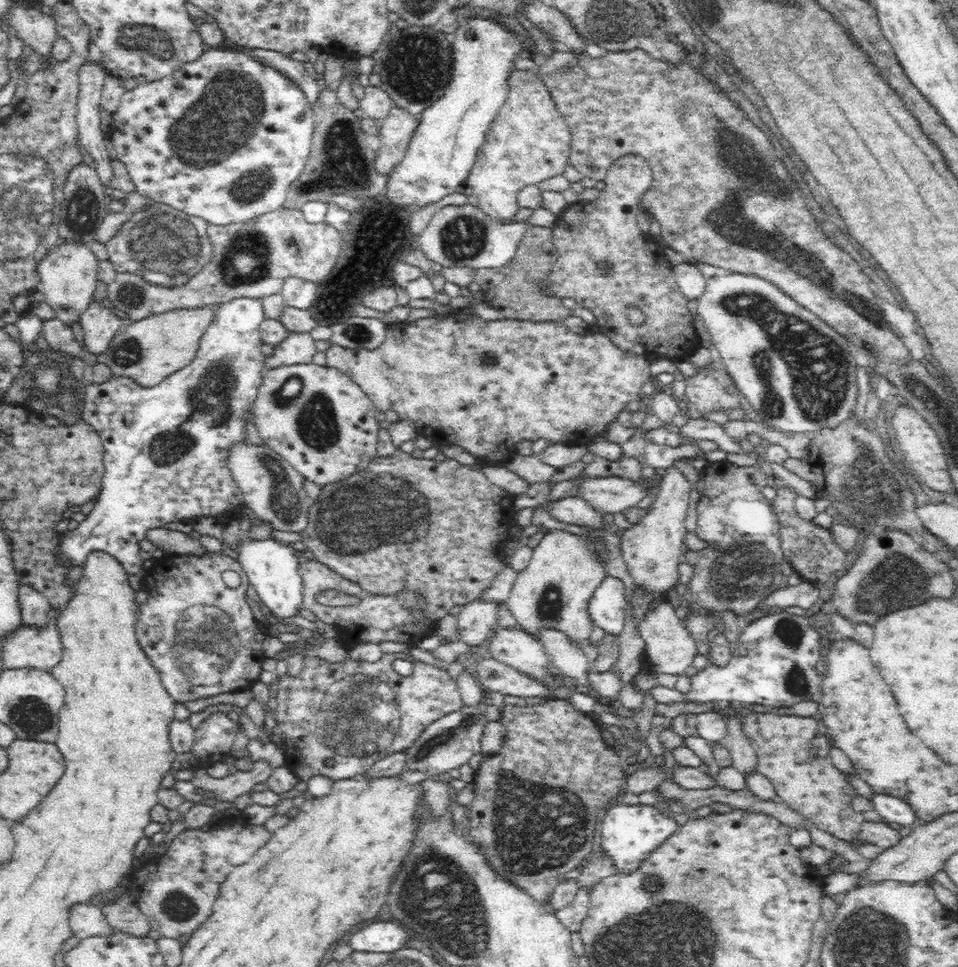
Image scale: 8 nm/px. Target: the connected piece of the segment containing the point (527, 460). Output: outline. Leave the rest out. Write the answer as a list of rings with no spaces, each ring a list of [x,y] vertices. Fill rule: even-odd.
[[[537,454],[531,456],[516,455],[514,458],[508,458],[505,462],[496,463],[495,465],[504,467],[508,472],[519,476],[530,485],[548,482],[558,472],[556,467],[548,466],[548,464],[540,461]]]

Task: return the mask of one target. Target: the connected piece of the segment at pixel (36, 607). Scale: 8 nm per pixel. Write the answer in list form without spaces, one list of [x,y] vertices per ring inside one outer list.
[[[19,584],[18,592],[25,626],[44,628],[54,621],[55,615],[51,613],[48,599],[41,592],[26,584]]]

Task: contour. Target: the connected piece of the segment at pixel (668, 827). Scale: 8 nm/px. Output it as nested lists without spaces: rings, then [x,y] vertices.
[[[619,803],[608,809],[602,820],[602,826],[599,827],[600,836],[602,836],[600,855],[609,859],[616,872],[631,875],[652,856],[652,852],[656,851],[660,844],[666,843],[680,828],[674,816],[668,816],[658,808],[641,805],[627,806]]]

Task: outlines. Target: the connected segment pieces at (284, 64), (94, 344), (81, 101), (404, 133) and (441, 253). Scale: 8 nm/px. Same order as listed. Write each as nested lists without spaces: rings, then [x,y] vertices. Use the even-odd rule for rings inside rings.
[[[234,43],[231,44],[231,50],[239,50],[239,52],[251,56],[254,60],[258,60],[262,64],[281,72],[304,91],[310,106],[316,100],[320,89],[316,80],[304,68],[302,57],[290,56],[272,49],[234,45]]]
[[[92,301],[80,320],[86,349],[95,355],[105,351],[117,330],[126,323],[105,303]]]
[[[84,59],[83,63],[77,68],[77,79],[79,82],[79,95],[77,96],[77,127],[79,130],[79,140],[86,152],[90,154],[96,165],[96,172],[100,181],[107,186],[111,184],[114,173],[111,167],[111,158],[108,157],[106,134],[102,132],[102,110],[100,110],[102,100],[102,88],[108,78],[108,70],[105,65],[96,60]]]
[[[394,106],[388,116],[380,121],[378,140],[380,152],[374,156],[374,171],[388,176],[405,157],[405,148],[419,123],[418,117]]]
[[[472,201],[464,206],[444,206],[432,215],[429,226],[419,235],[418,246],[430,262],[443,268],[496,270],[506,267],[515,258],[519,245],[531,227],[551,227],[554,219],[552,212],[540,208],[520,223],[498,224]]]

